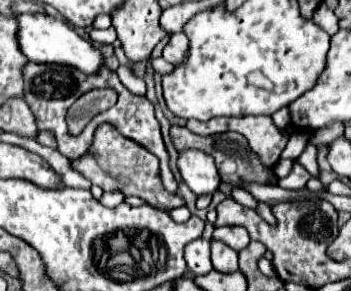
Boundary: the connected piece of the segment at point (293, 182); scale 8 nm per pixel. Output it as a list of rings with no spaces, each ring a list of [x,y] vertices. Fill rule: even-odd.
[[[295,162],[291,174],[287,178],[281,178],[279,186],[285,188],[285,190],[301,190],[301,188],[305,188],[309,178],[311,178],[311,174],[299,162]]]

